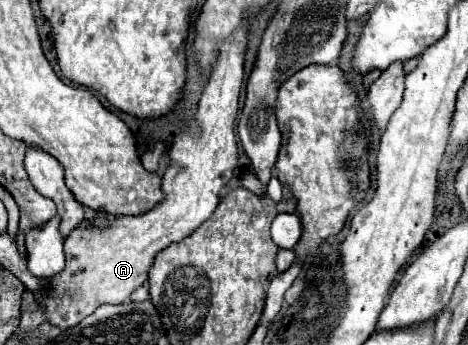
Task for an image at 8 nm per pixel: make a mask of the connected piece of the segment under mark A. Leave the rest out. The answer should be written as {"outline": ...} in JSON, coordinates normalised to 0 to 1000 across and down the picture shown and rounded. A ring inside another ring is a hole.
{"outline":[[[513,75],[470,133],[470,168],[462,180],[466,191],[457,197],[449,238],[423,296],[423,325],[415,342],[415,365],[423,371],[423,383],[419,388],[380,388],[368,412],[368,429],[359,446],[363,475],[346,510],[350,580],[299,626],[256,626],[222,667],[162,661],[150,672],[150,684],[137,701],[141,777],[111,806],[107,846],[98,864],[90,864],[107,939],[128,945],[128,951],[150,951],[150,945],[175,933],[184,916],[192,916],[218,881],[265,875],[295,829],[303,829],[316,812],[316,783],[321,783],[338,730],[346,730],[350,719],[359,719],[372,701],[389,701],[393,690],[402,690],[415,667],[423,667],[457,620],[457,609],[466,597],[466,574],[470,574],[470,545],[496,516],[504,470],[509,470],[509,406],[504,406],[504,383],[500,383],[500,354],[509,336],[509,278],[513,278],[513,249],[517,249],[517,220],[521,220],[526,87],[530,87],[526,75]]]}

